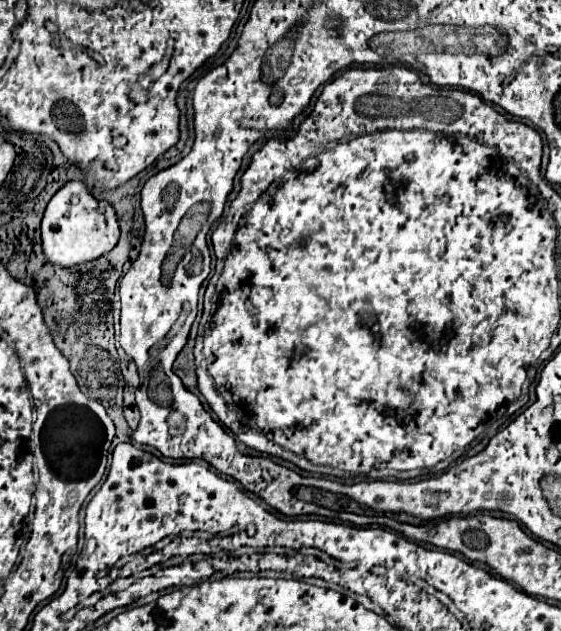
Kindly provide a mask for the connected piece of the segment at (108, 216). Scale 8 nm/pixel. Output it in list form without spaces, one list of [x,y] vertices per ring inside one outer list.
[[[67,181],[47,203],[41,239],[45,257],[61,267],[73,267],[77,263],[93,261],[109,253],[119,241],[119,223],[111,203],[95,199],[83,181]]]

